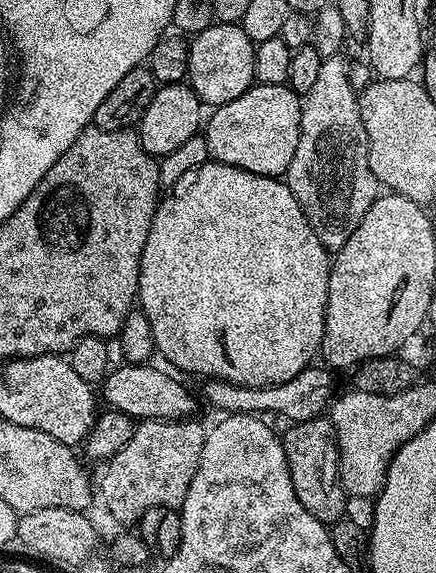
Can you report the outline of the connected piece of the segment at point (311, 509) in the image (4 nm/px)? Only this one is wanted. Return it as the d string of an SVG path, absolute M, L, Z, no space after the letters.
M325 416L292 423L281 439L295 494L308 514L323 525L342 521L346 515L347 493L339 482L339 448L335 426Z

